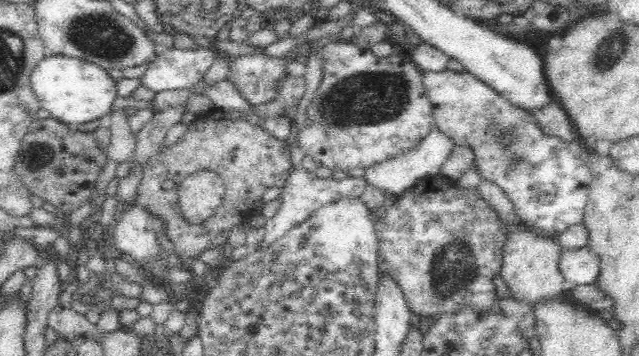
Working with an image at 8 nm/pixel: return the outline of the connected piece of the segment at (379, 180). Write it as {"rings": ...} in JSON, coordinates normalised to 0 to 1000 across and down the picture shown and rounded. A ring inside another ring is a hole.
{"rings":[[[682,357],[656,410],[617,447],[573,472],[567,500],[573,506],[573,520],[581,520],[595,534],[595,539],[601,542],[601,551],[603,545],[613,545],[613,551],[623,556],[629,542],[645,537],[651,517],[664,522],[667,508],[685,494],[692,461],[701,447],[710,416],[710,402]]]}

